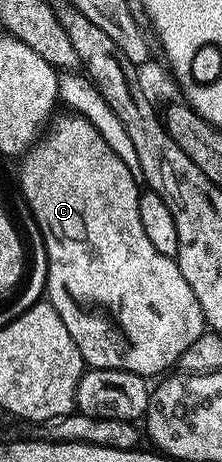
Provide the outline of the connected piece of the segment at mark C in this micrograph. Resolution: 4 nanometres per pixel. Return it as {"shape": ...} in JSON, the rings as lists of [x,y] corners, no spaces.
{"shape":[[[78,114],[69,115],[71,116],[59,117],[50,126],[49,133],[45,137],[42,135],[24,153],[23,159],[20,161],[20,163],[22,162],[21,192],[25,195],[22,197],[24,203],[28,204],[30,211],[33,212],[35,222],[41,232],[43,245],[46,248],[46,258],[49,265],[49,275],[45,284],[48,303],[53,305],[59,318],[63,318],[63,326],[67,326],[67,334],[71,334],[79,354],[85,359],[89,368],[118,368],[124,372],[134,372],[136,376],[152,378],[152,376],[158,375],[157,377],[160,377],[162,374],[168,373],[172,369],[169,367],[180,361],[187,346],[191,346],[191,342],[195,342],[195,338],[199,338],[199,334],[206,331],[205,315],[199,306],[199,298],[195,298],[195,290],[191,290],[191,286],[187,286],[187,278],[183,278],[176,259],[167,254],[159,254],[159,250],[155,250],[151,238],[147,238],[147,233],[143,230],[143,221],[139,219],[141,192],[139,187],[137,188],[138,177],[133,176],[131,170],[127,170],[127,166],[123,166],[123,158],[119,158],[119,154],[115,154],[115,150],[111,150],[111,146],[103,138],[103,134],[95,128],[88,117]]]}

